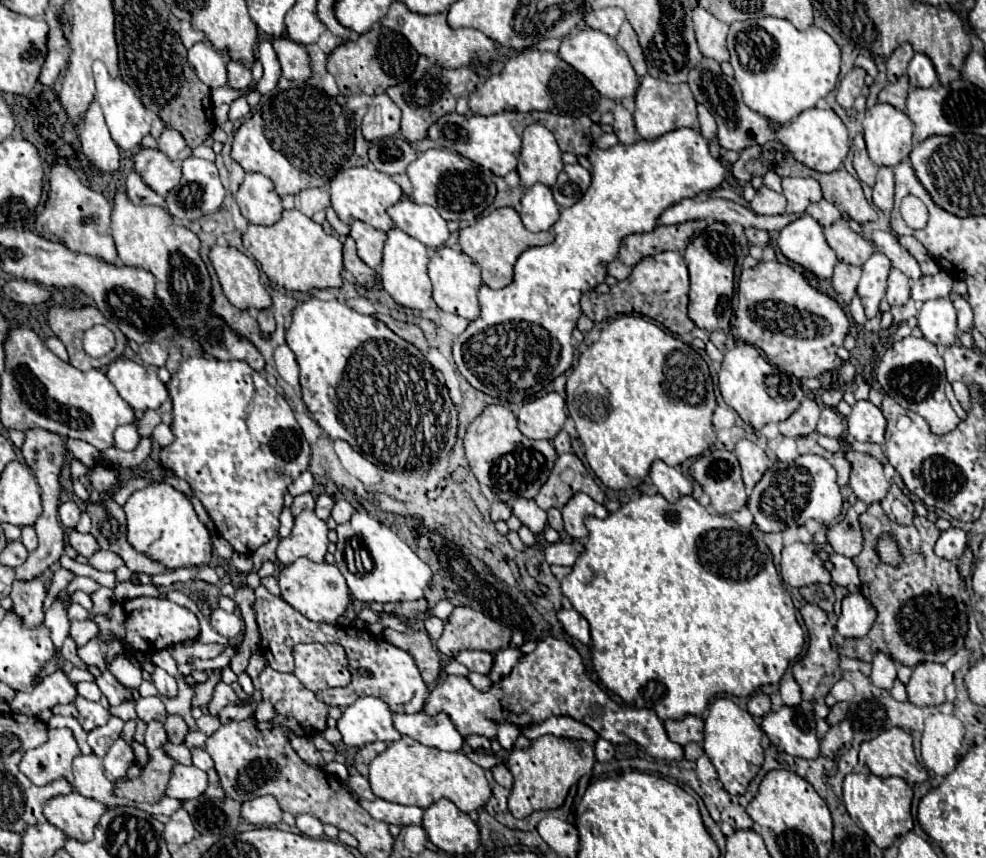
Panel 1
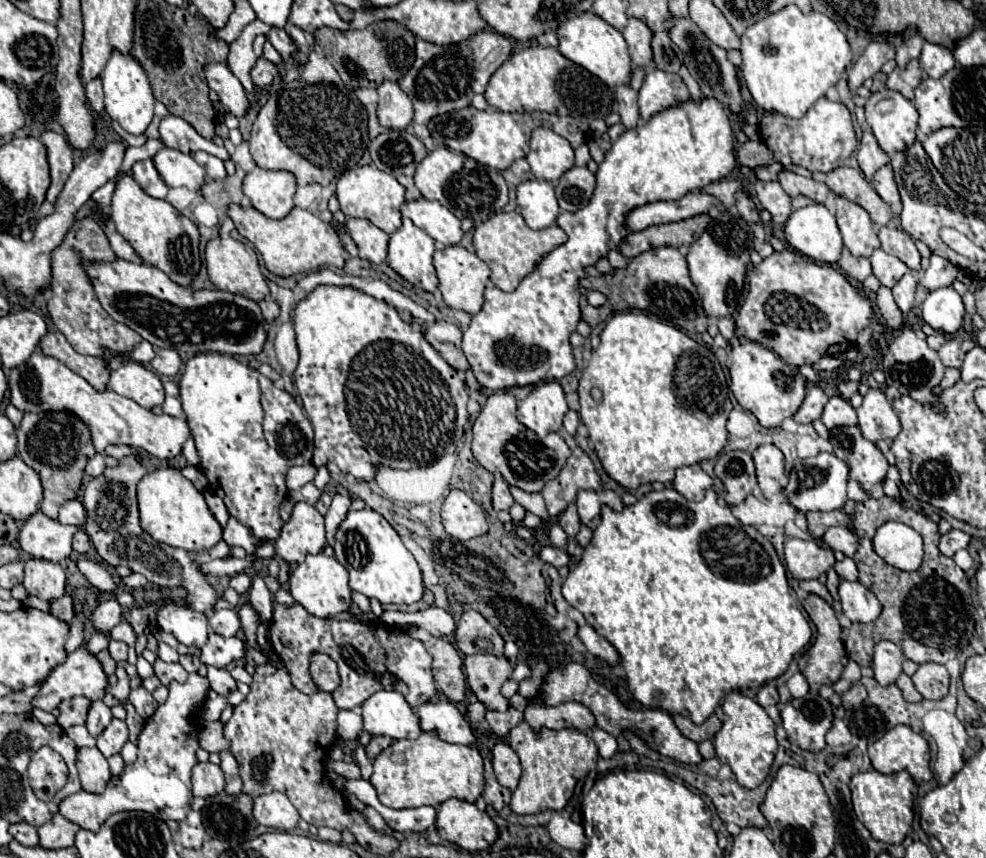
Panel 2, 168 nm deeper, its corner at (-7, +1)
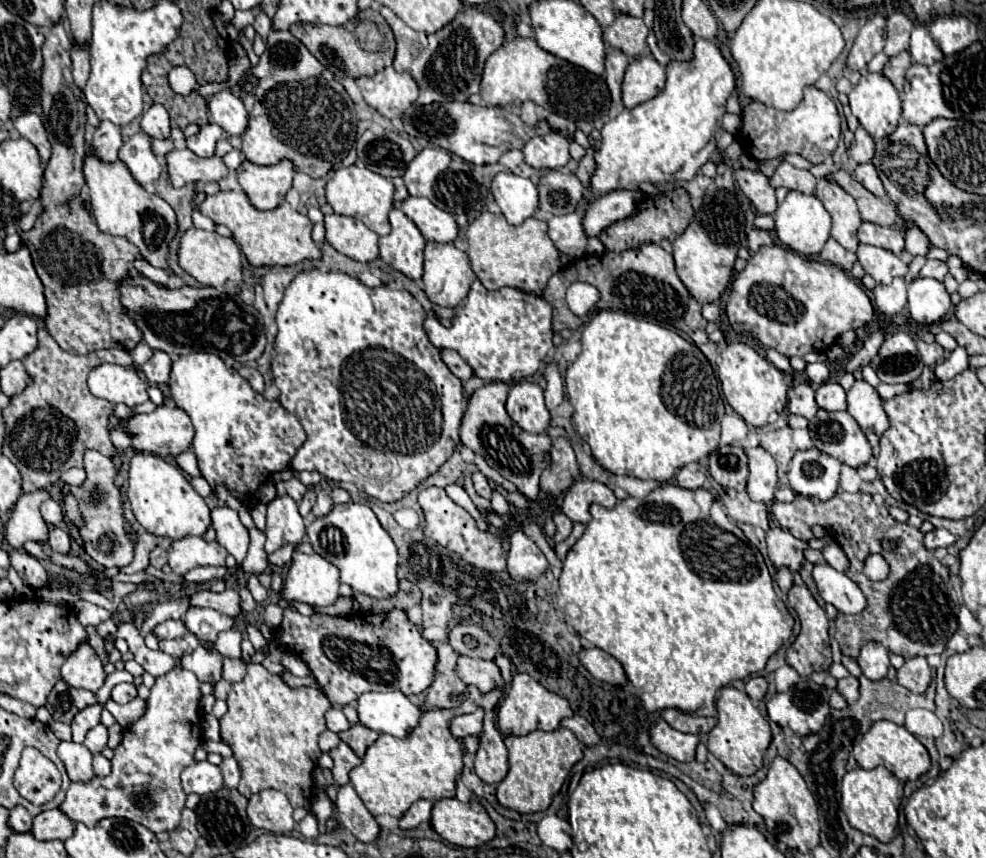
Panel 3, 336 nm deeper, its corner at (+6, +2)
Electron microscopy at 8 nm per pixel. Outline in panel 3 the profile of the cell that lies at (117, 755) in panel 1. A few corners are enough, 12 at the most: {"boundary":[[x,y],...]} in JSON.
{"boundary":[[94,754],[94,774],[100,778],[110,774],[110,760]]}

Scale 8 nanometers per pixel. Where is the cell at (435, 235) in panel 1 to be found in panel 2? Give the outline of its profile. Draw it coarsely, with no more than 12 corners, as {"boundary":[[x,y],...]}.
{"boundary":[[407,201],[401,215],[441,245],[463,237],[461,221],[437,201]]}

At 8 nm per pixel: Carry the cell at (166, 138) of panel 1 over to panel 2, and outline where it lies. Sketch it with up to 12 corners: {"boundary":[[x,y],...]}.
{"boundary":[[175,115],[159,125],[167,147],[195,155],[205,151],[227,159],[225,147],[201,137],[187,121]]}

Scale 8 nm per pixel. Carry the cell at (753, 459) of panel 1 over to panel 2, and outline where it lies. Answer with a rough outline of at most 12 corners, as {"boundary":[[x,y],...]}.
{"boundary":[[775,445],[751,453],[763,497],[781,491],[783,453]]}

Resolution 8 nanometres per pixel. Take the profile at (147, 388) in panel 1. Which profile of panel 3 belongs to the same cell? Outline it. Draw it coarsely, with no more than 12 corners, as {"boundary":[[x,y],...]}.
{"boundary":[[100,364],[88,376],[94,396],[136,406],[148,400],[134,368]]}

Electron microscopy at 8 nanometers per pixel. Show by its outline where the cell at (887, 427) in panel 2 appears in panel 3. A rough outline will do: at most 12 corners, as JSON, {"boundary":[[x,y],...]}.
{"boundary":[[864,380],[848,390],[848,412],[866,434],[888,430],[882,398]]}

